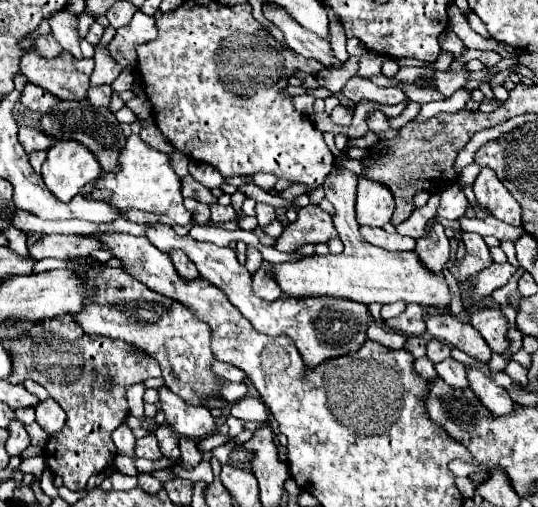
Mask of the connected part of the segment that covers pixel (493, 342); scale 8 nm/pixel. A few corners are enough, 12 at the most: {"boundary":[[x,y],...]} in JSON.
{"boundary":[[494,308],[470,314],[470,324],[496,354],[510,346],[508,320]]}

